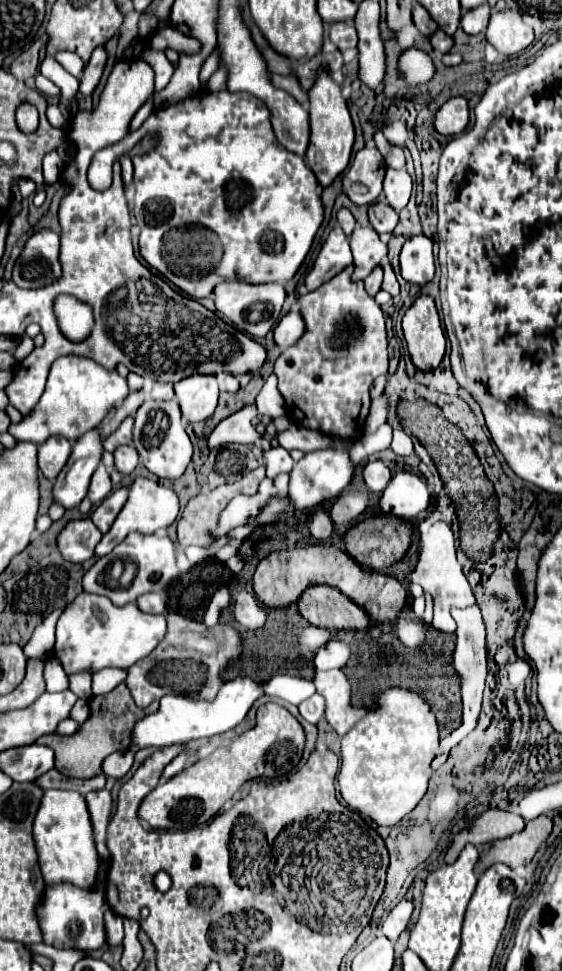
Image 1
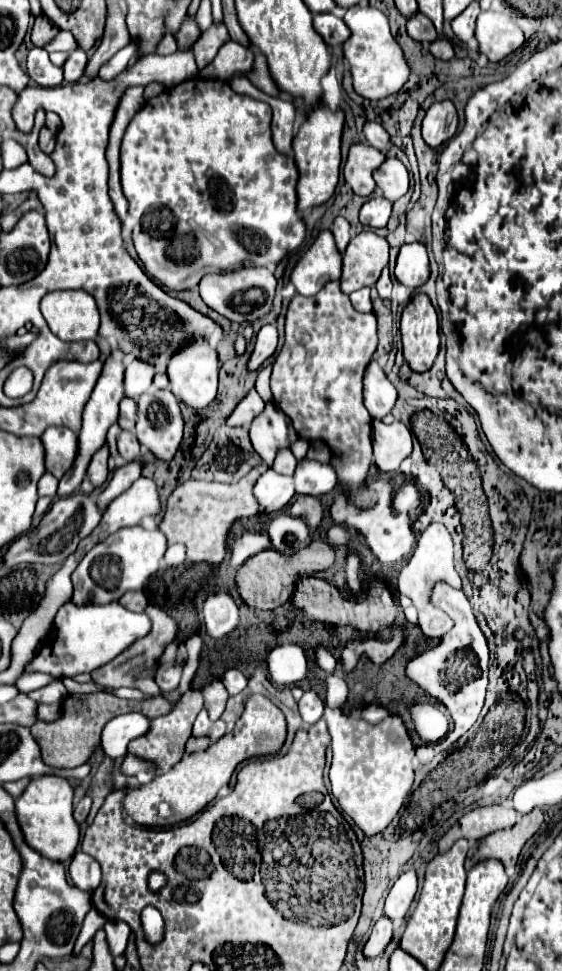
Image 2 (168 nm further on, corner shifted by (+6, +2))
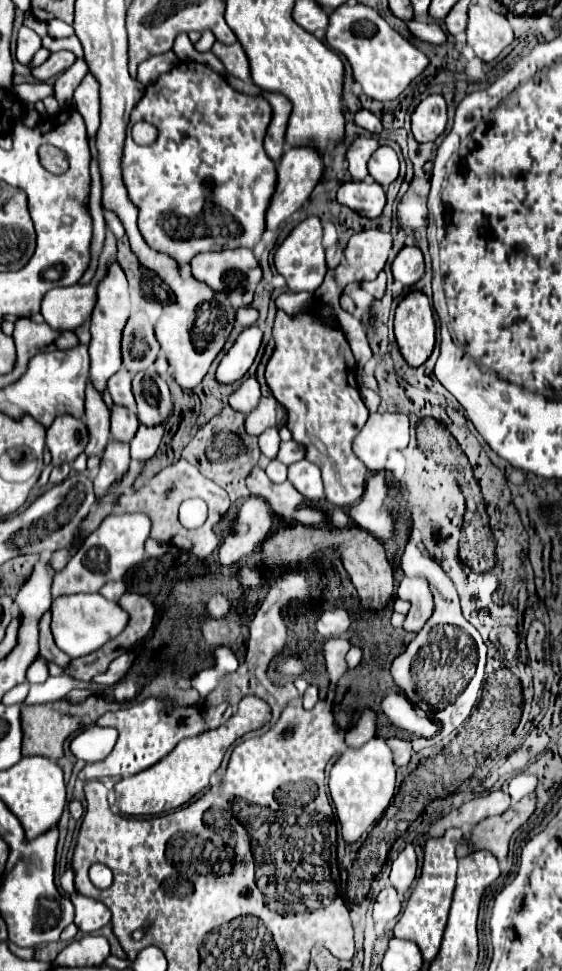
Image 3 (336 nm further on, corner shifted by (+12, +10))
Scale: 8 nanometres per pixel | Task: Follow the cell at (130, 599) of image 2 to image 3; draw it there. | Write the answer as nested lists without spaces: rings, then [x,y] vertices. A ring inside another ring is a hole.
[[[109,581],[99,593],[109,601],[119,601],[121,595],[127,593],[127,585],[123,581]]]

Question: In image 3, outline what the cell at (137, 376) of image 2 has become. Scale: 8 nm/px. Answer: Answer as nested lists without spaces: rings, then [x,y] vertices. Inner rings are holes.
[[[145,311],[133,313],[123,331],[123,367],[137,375],[137,371],[149,369],[159,353],[159,343],[153,333],[153,325]]]

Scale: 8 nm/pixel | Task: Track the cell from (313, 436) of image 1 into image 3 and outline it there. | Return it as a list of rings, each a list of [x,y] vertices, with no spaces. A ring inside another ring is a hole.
[[[287,441],[287,443],[281,443],[281,449],[279,449],[279,455],[277,459],[285,465],[293,465],[301,459],[305,459],[305,447],[301,447],[297,441]]]

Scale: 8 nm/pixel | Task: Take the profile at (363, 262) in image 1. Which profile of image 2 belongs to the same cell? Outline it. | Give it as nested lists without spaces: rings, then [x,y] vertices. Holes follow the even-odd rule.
[[[363,231],[351,239],[341,263],[341,291],[345,295],[373,287],[387,267],[389,243],[387,239],[375,235],[373,231]]]

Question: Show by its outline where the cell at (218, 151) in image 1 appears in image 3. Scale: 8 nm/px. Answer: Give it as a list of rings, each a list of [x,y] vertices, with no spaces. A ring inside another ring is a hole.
[[[183,61],[181,65],[175,65],[169,73],[161,75],[153,85],[149,85],[145,89],[145,95],[141,97],[137,107],[133,107],[133,111],[131,111],[125,147],[123,147],[123,155],[121,155],[121,173],[123,173],[123,183],[127,189],[127,195],[135,203],[135,207],[139,209],[137,227],[139,227],[139,231],[149,247],[169,255],[179,265],[187,265],[193,259],[193,255],[199,255],[205,251],[219,251],[225,247],[229,247],[229,249],[233,249],[233,247],[253,249],[261,241],[263,233],[267,231],[265,229],[265,211],[269,209],[269,199],[273,197],[273,191],[277,187],[277,165],[269,159],[269,155],[263,149],[263,137],[265,137],[265,129],[267,129],[269,121],[271,121],[271,105],[263,97],[251,97],[251,95],[243,95],[243,93],[231,89],[223,75],[215,73],[213,69],[209,69],[207,65],[201,65],[197,61]],[[137,121],[147,121],[147,123],[155,125],[159,131],[155,143],[151,143],[149,147],[141,147],[131,139],[131,127]]]

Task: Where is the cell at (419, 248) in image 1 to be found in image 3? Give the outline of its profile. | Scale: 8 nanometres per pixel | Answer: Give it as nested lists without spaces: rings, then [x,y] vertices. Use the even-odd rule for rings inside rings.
[[[405,245],[391,263],[391,273],[395,281],[403,283],[405,287],[413,287],[425,271],[423,253],[417,245]]]

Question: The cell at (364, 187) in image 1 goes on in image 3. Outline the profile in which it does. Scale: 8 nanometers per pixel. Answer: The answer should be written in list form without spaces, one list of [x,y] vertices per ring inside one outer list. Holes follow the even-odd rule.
[[[361,135],[347,149],[345,157],[349,163],[349,173],[355,181],[361,181],[367,177],[367,161],[377,147],[379,147],[379,142],[375,137]]]

